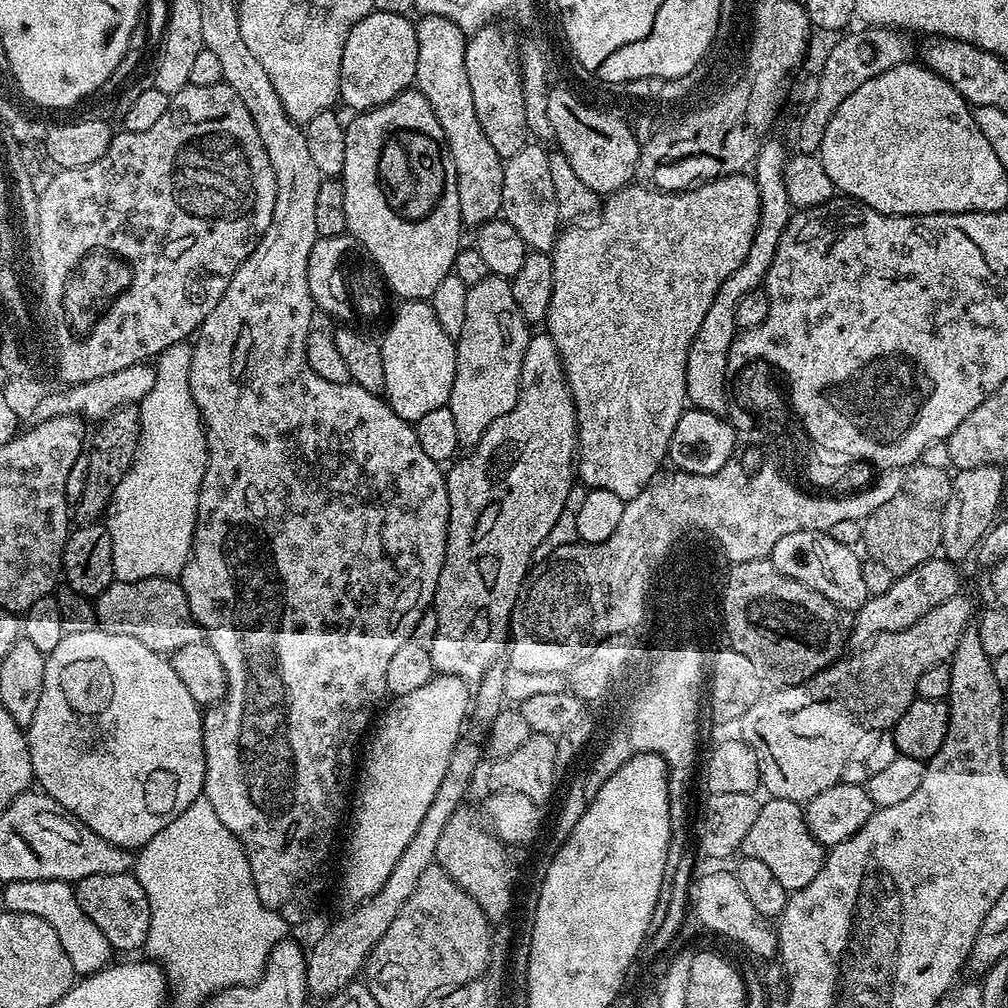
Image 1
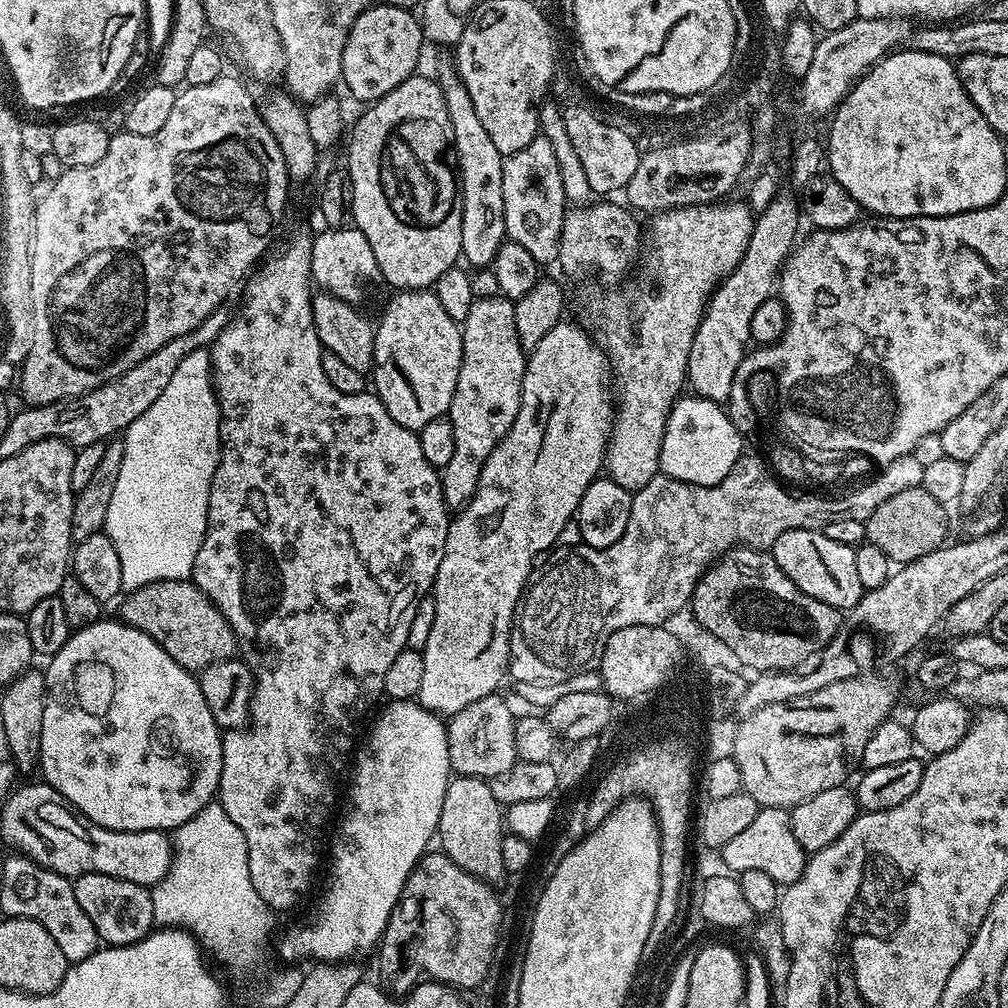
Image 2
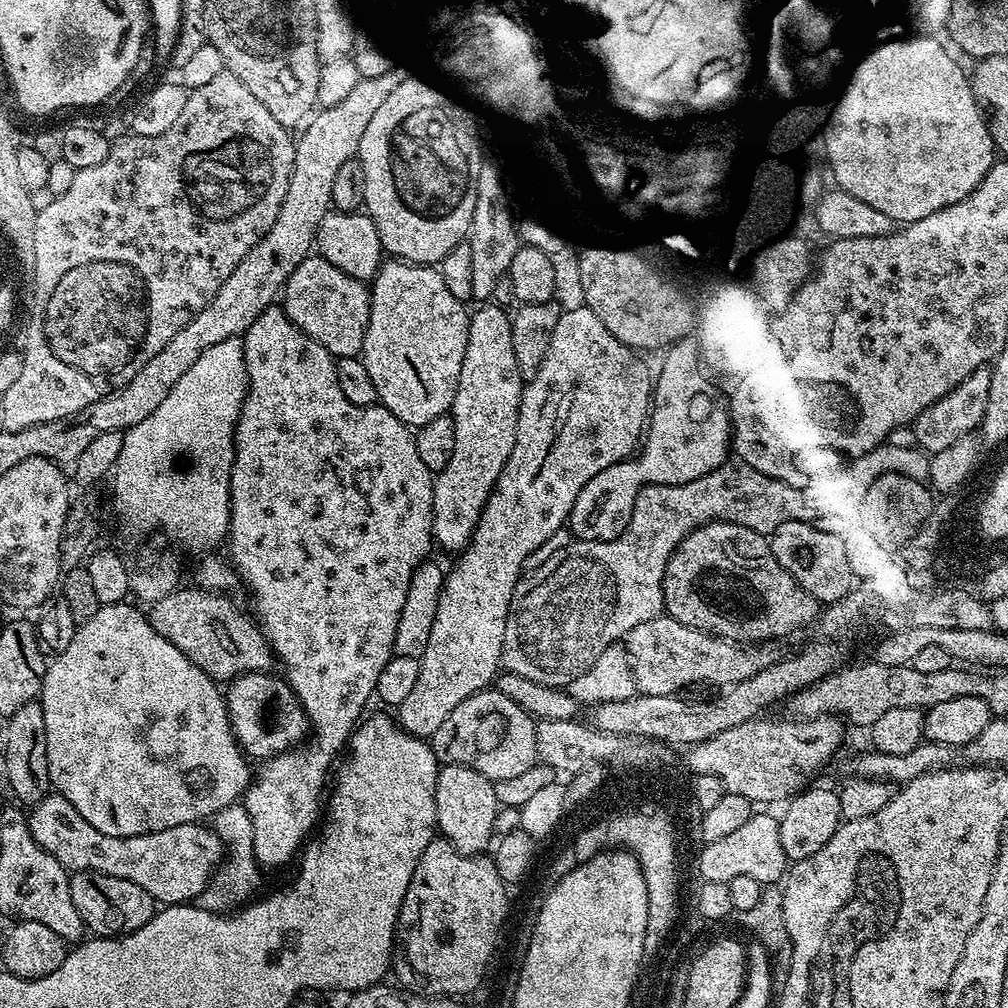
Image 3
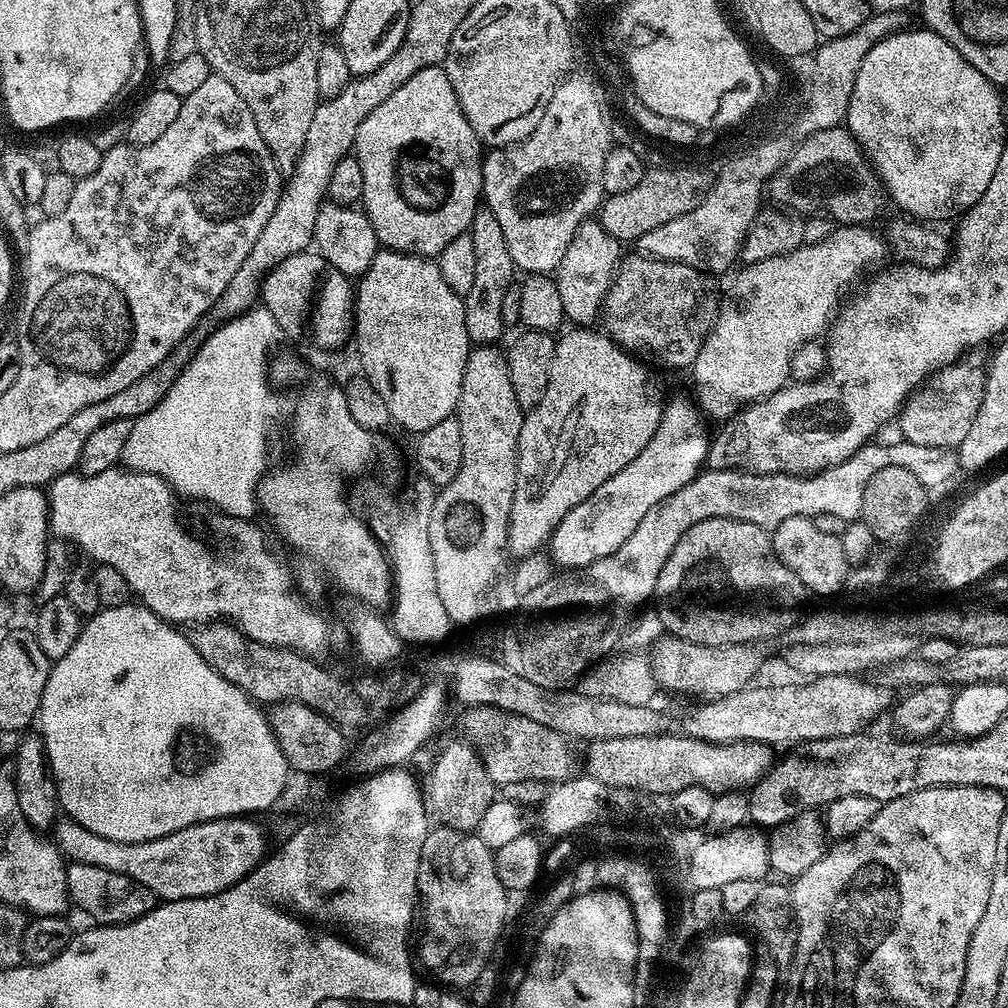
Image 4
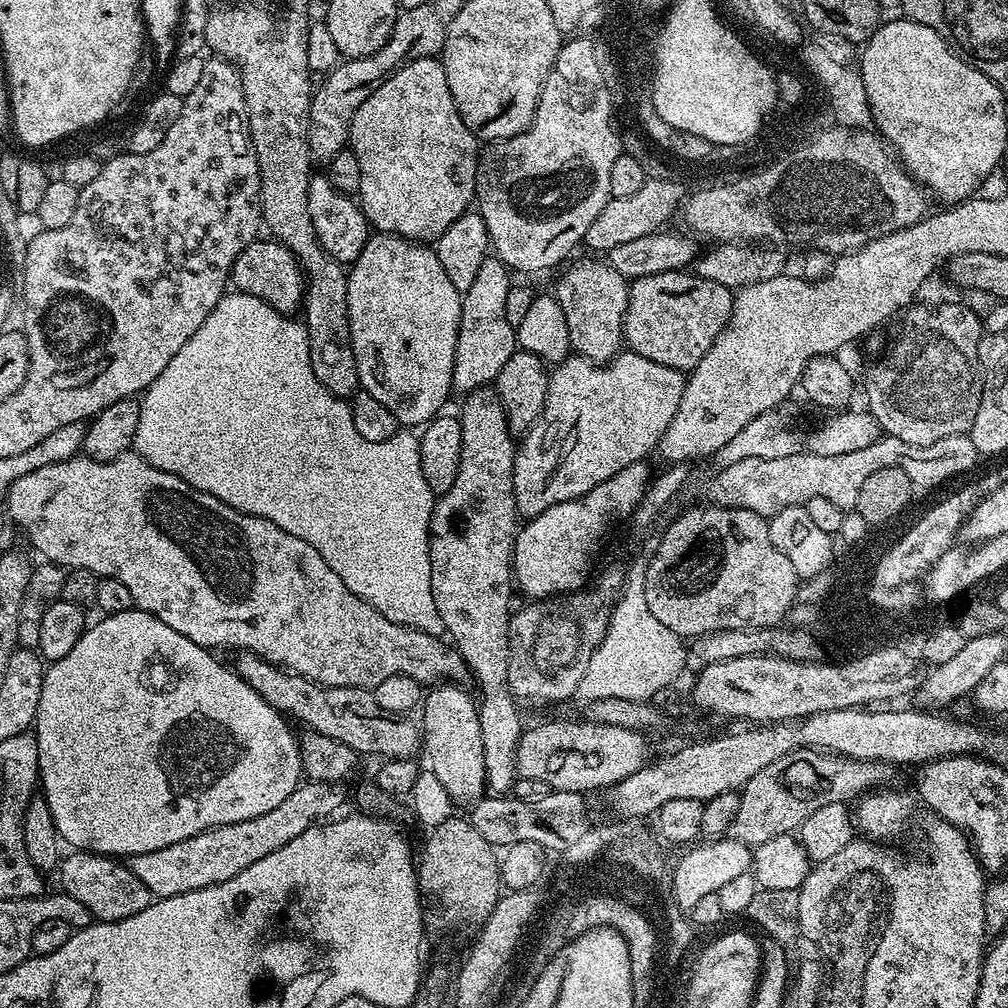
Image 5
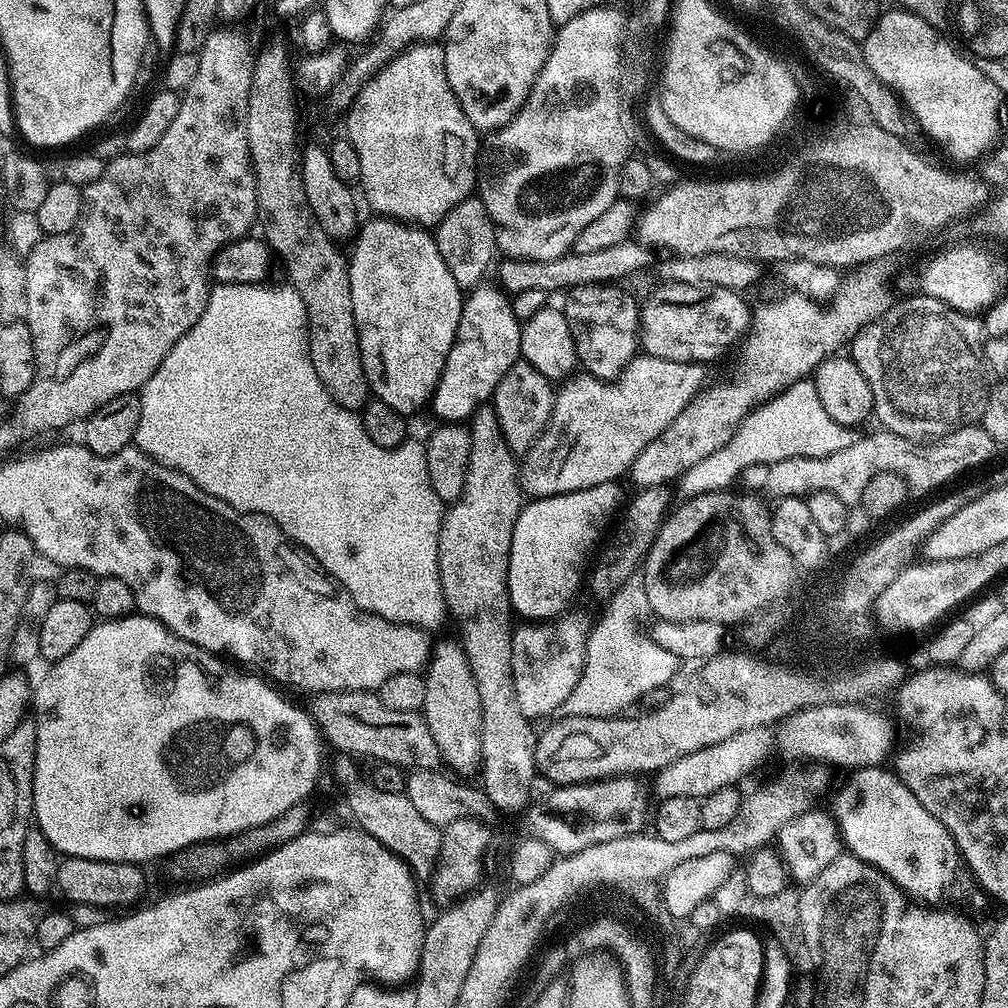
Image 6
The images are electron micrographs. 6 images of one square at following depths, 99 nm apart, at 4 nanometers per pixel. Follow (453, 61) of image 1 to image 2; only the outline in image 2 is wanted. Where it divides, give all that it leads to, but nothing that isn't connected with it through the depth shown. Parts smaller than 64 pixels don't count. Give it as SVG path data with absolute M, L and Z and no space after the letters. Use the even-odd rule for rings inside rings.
M448 66L438 75L440 90L446 100L446 114L450 114L450 126L454 130L454 164L458 169L460 201L462 202L462 250L460 255L465 265L473 264L473 269L487 268L506 242L506 218L502 198L502 170L504 157L498 146L490 139L490 134L482 126L478 114L474 114L474 104L455 67Z

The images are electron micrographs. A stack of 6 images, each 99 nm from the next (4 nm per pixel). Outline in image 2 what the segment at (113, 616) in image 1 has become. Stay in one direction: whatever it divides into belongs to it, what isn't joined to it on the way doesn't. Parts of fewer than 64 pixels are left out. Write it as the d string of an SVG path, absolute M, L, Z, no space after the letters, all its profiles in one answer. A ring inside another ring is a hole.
M191 579L147 584L127 593L119 604L118 616L123 623L142 630L142 634L150 634L150 638L154 638L154 642L158 642L158 646L162 646L162 650L178 662L178 666L187 668L193 674L237 655L238 641L230 622L226 622L210 597Z

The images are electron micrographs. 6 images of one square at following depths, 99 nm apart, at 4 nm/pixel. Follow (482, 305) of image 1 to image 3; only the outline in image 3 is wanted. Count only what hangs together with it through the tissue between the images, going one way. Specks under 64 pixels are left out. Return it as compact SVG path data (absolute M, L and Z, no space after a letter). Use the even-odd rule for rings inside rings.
M480 306L477 312L471 313L468 322L468 341L466 342L466 358L462 358L462 374L458 378L458 390L454 394L454 402L452 403L451 417L454 422L454 454L450 456L450 462L446 464L446 470L435 473L432 489L434 490L434 506L432 507L432 535L435 543L440 544L446 551L451 554L459 554L464 551L472 542L472 535L476 533L478 522L484 514L484 508L492 497L492 492L496 489L500 475L506 466L510 454L516 445L516 435L518 434L518 414L520 413L520 399L524 396L525 381L518 370L518 362L514 358L514 342L512 341L512 321L509 313L504 313L500 308L484 308L488 306Z

